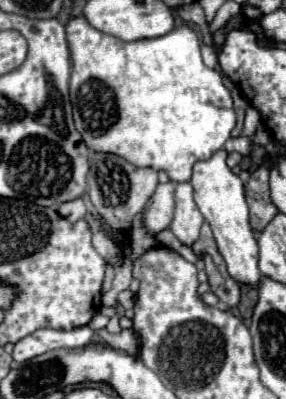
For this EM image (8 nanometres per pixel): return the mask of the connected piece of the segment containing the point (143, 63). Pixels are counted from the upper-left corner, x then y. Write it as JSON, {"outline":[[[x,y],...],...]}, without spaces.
{"outline":[[[78,17],[66,25],[66,39],[74,59],[70,75],[74,123],[88,149],[116,153],[136,167],[166,171],[166,175],[178,183],[190,181],[194,163],[206,161],[230,139],[236,127],[232,95],[222,83],[222,75],[204,65],[198,35],[188,25],[176,27],[156,39],[126,43],[90,27],[84,17]]]}

